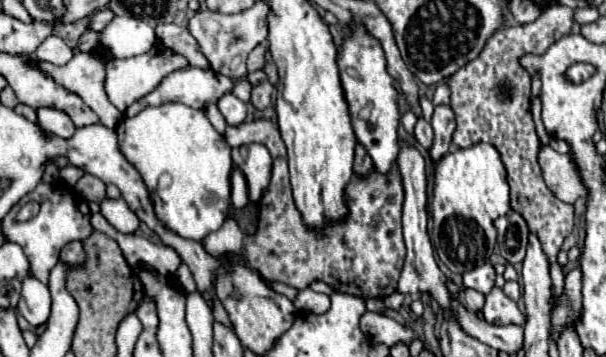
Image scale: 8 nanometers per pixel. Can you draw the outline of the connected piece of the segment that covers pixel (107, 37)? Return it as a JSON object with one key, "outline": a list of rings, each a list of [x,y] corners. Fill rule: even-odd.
{"outline":[[[116,16],[100,36],[100,48],[108,50],[112,58],[130,58],[144,54],[156,42],[154,28],[142,20],[122,20],[132,16]]]}

